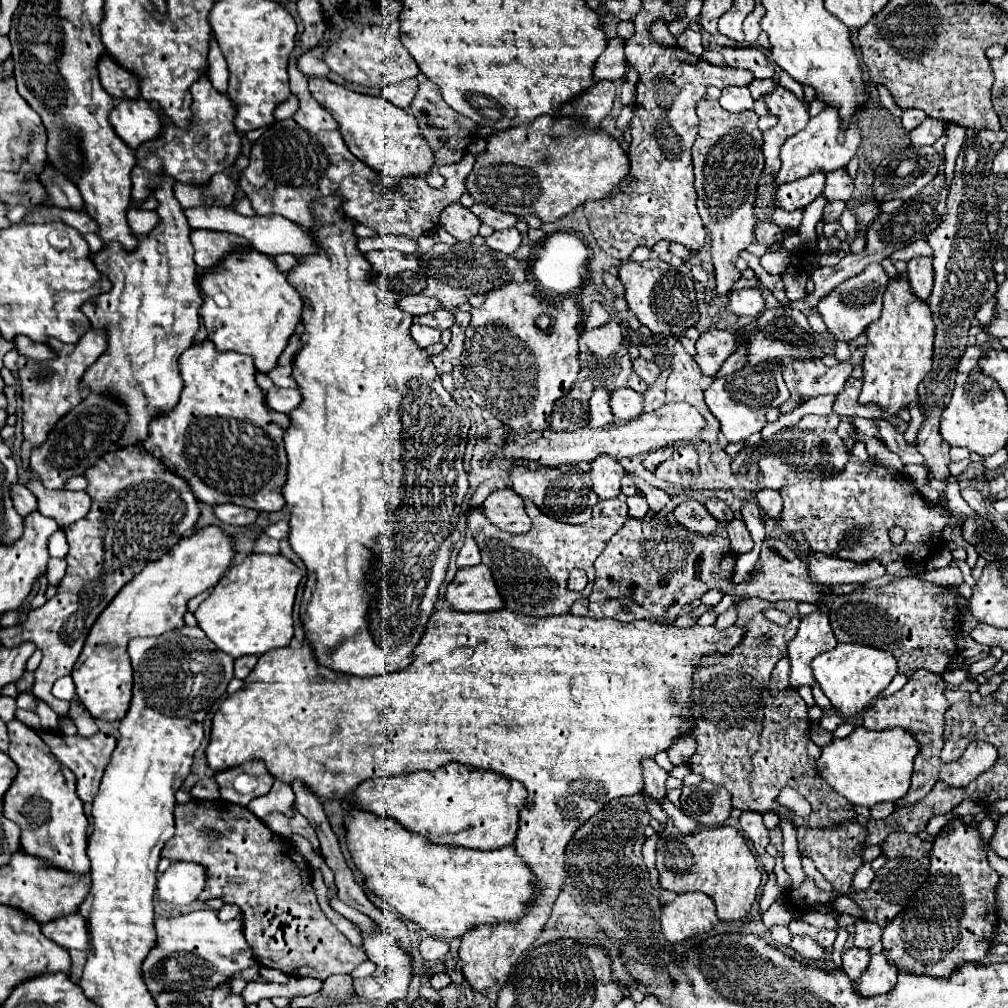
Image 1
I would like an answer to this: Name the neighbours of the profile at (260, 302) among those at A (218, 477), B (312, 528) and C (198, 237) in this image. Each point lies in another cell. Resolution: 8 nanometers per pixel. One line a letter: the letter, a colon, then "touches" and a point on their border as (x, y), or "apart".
A: touches (234, 351)
B: touches (299, 296)
C: touches (224, 256)

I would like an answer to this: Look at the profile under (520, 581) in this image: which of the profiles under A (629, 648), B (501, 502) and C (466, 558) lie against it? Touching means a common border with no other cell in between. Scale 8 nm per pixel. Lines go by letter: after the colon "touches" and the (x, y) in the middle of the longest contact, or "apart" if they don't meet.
A: touches (534, 615)
B: touches (503, 529)
C: touches (477, 545)

